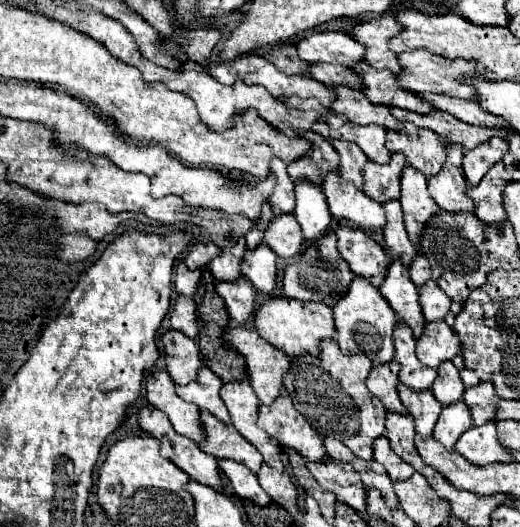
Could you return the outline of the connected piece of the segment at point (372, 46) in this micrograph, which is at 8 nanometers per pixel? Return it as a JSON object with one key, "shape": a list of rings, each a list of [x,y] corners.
{"shape":[[[379,16],[379,18],[367,18],[361,24],[353,26],[349,36],[365,44],[367,64],[371,64],[377,70],[401,72],[397,56],[387,48],[389,38],[399,32],[401,32],[401,26],[393,20],[393,16]]]}

